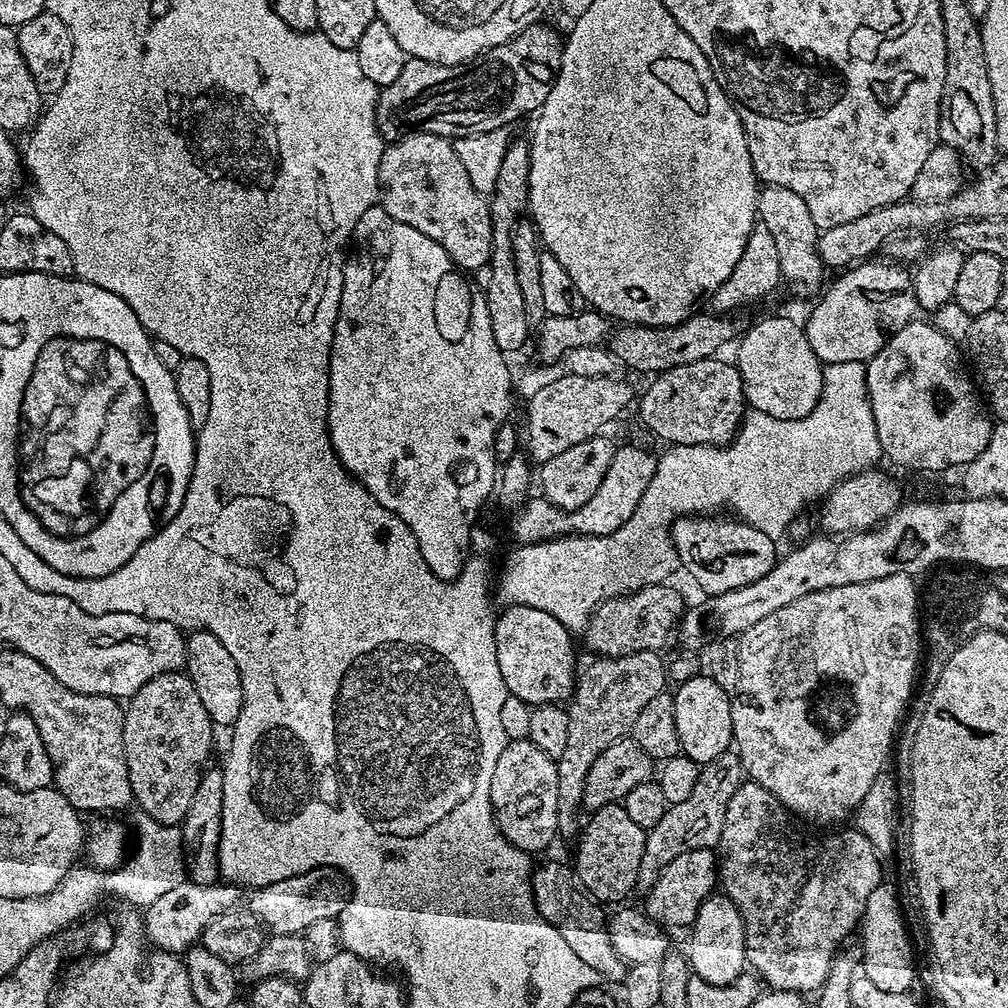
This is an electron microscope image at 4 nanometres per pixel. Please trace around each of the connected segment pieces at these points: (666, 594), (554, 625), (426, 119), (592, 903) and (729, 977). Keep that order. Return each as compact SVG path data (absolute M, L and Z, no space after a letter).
M671 583L645 584L643 588L637 588L634 592L621 595L615 601L616 616L600 616L594 614L588 620L588 625L584 629L583 636L587 646L595 655L608 657L624 657L626 654L635 652L660 652L672 640L672 632L677 631L678 625L686 611L686 603L680 597L680 592L676 588L671 588Z
M508 604L505 612L495 617L494 635L496 638L496 657L502 682L506 682L508 695L526 702L530 706L538 704L560 704L571 697L578 671L576 652L572 649L573 633L562 626L559 615L546 610L538 610L525 604Z
M537 22L531 24L526 30L522 30L514 39L509 40L506 44L499 44L490 50L483 52L481 56L466 64L435 64L434 62L426 62L425 60L405 59L402 66L402 74L398 74L398 78L394 78L394 82L390 82L390 86L379 89L378 99L376 101L376 118L381 136L385 141L391 142L399 140L402 134L409 132L429 132L430 134L438 134L449 138L459 138L461 136L473 136L475 132L485 132L486 130L494 130L495 128L508 128L512 126L515 120L520 120L523 116L531 117L539 112L540 107L546 102L546 94L550 94L552 83L556 81L554 69L559 65L562 54L564 53L564 40L559 36L550 25L545 22Z
M548 860L545 864L535 865L531 882L532 897L540 916L546 918L546 922L550 922L550 926L554 926L554 930L558 930L562 938L566 938L570 950L574 950L574 954L578 954L578 958L586 962L589 973L596 975L597 972L608 980L623 981L629 965L625 964L610 942L606 912L604 916L600 909L603 907L580 887L575 871L569 865L567 868L556 860Z
M707 896L698 910L695 922L690 925L691 932L692 941L688 944L688 950L686 949L686 957L695 976L714 986L726 986L745 975L744 923L738 906L734 906L729 896Z

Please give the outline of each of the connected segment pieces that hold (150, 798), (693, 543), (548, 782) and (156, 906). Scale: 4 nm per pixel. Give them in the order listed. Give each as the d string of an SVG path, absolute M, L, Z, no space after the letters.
M183 671L167 672L158 678L150 678L146 686L142 686L127 701L124 708L124 757L126 770L132 787L132 799L143 815L154 818L160 824L179 825L190 810L194 794L197 793L199 780L203 778L208 755L212 752L212 731L214 725L210 714L206 714L206 706L202 706L202 698L198 698L198 690L194 682Z
M685 514L677 516L670 529L672 545L682 568L696 579L696 584L709 597L736 592L758 582L774 567L778 559L777 541L762 530L739 518L727 520L724 514Z
M530 739L509 740L490 777L490 802L500 833L514 846L529 854L550 847L560 827L556 762Z
M185 878L178 886L173 886L167 894L161 894L143 913L142 923L147 943L153 949L173 954L183 954L201 939L206 926L212 919L218 918L225 912L233 911L240 900L241 889L231 882L217 882L212 885L198 885L189 878Z

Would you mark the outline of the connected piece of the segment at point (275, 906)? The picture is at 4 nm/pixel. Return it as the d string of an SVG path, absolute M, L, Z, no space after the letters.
M311 868L302 874L294 874L282 882L270 882L269 884L259 885L256 892L246 900L247 911L251 912L256 920L259 920L263 927L271 935L296 935L307 933L308 929L314 926L314 922L323 919L336 920L340 911L344 909L346 899L346 880L341 873L334 868Z

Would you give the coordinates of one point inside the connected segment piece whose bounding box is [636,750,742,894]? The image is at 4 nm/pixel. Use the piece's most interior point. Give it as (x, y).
(696, 822)

